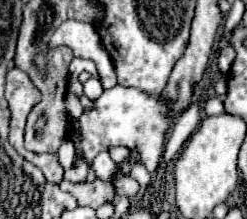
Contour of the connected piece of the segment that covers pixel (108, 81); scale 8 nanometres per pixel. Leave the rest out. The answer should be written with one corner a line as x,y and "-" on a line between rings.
75,19
65,21
63,35
53,37
53,49
61,45
69,47
74,57
91,59
97,65
103,89
111,89
117,85
117,73
113,73
113,61
109,61
109,53
105,53
101,37
97,37
97,29
93,29
91,23
81,23

